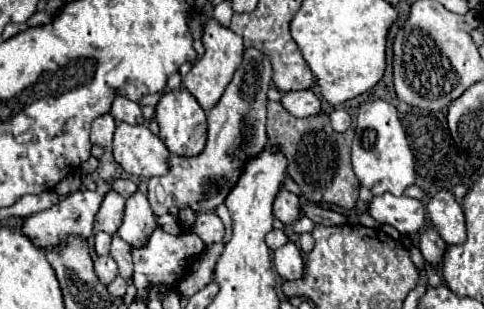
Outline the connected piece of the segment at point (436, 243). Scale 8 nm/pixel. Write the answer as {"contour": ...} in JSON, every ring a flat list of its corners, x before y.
{"contour":[[433,225,425,227,421,233,419,233,419,251,423,253,423,257,431,263,431,265,439,265,441,263,441,257,445,253,445,247,447,243,441,239,441,235,437,233,437,229]]}

